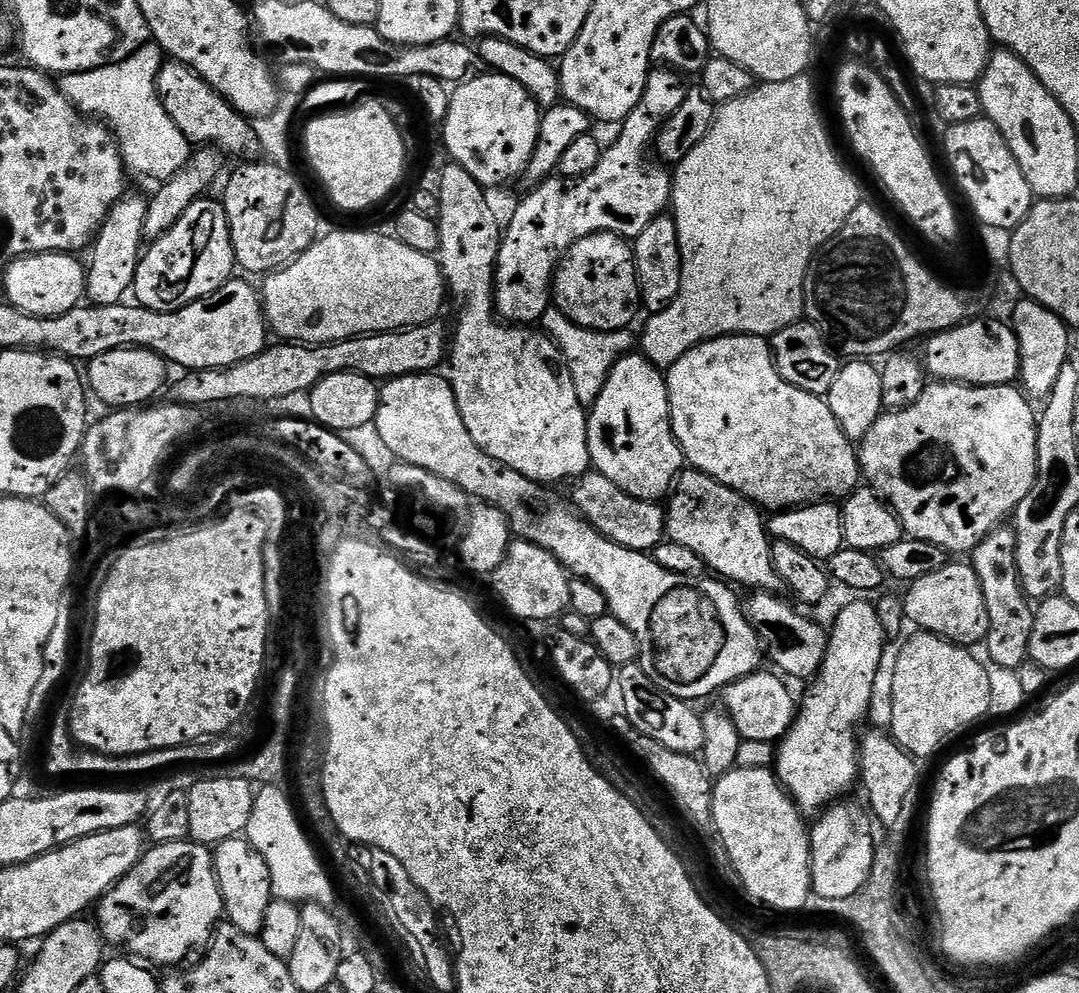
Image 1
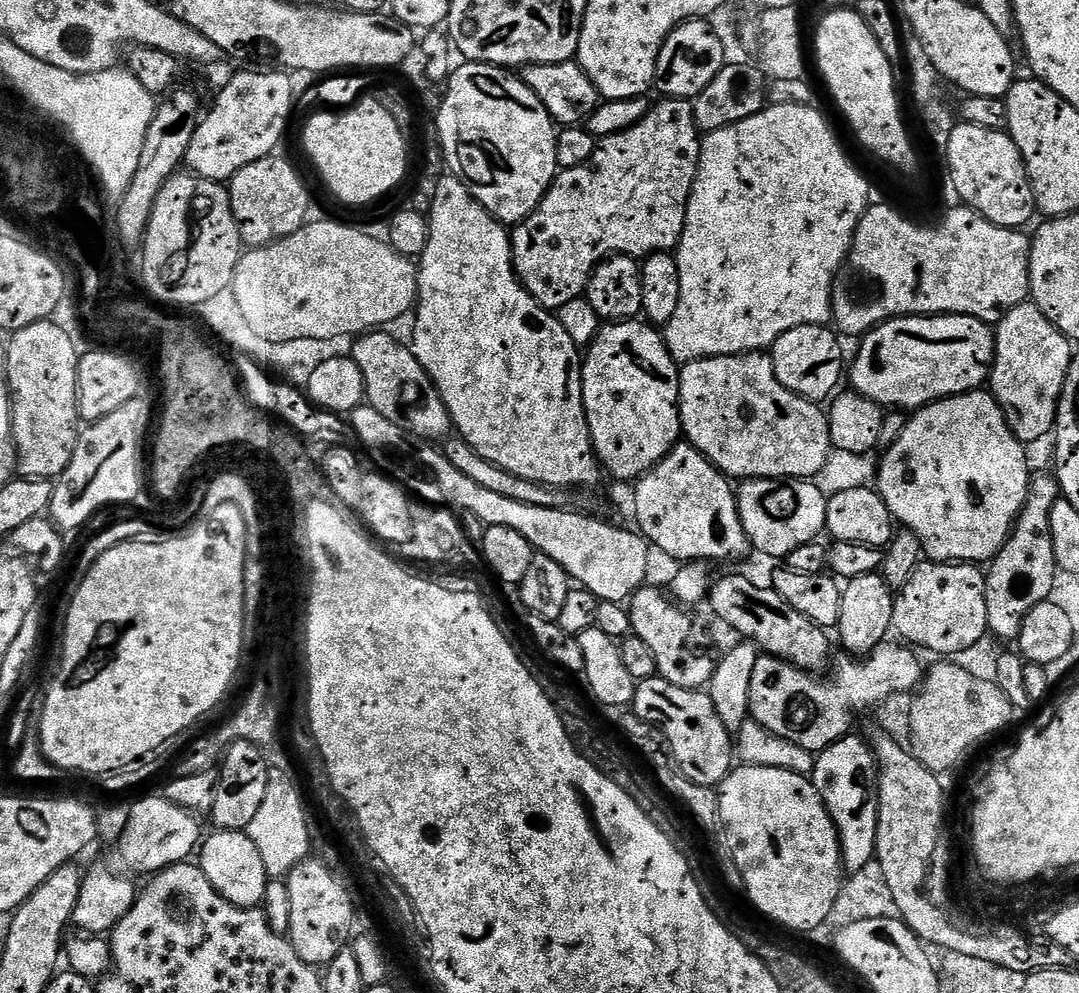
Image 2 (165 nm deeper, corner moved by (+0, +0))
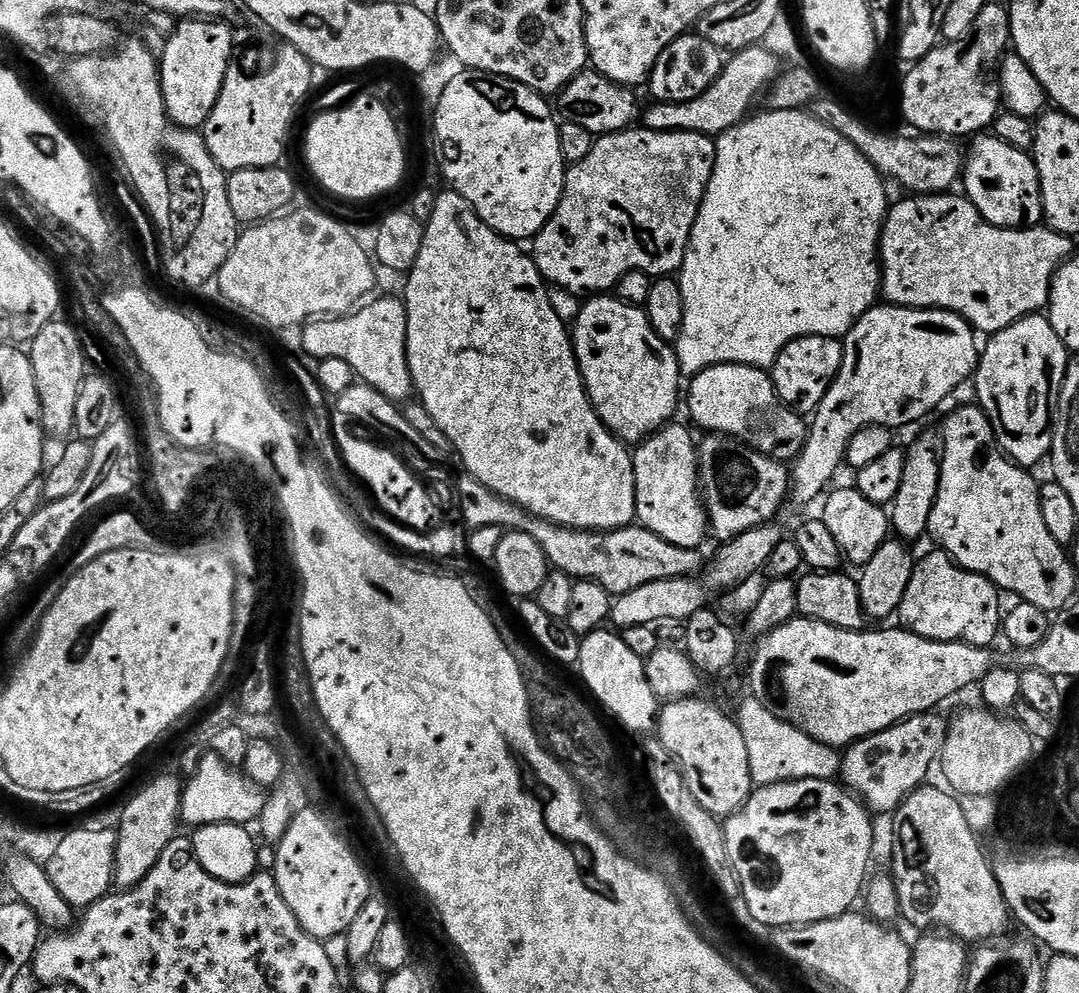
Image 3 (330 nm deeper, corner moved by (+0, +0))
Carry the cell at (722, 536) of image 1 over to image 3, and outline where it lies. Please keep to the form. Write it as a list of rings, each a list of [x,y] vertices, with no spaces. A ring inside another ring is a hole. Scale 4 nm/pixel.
[[[676,423],[665,424],[648,439],[641,440],[632,452],[636,475],[636,520],[639,527],[658,534],[658,538],[667,544],[699,549],[710,529],[700,486],[698,440],[692,437],[693,429],[687,423]]]

